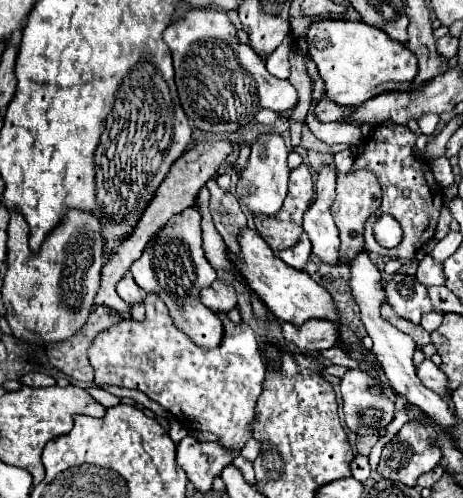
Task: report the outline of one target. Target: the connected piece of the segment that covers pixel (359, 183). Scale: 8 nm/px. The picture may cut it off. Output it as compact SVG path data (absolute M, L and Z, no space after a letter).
M371 171L337 173L337 197L331 205L331 215L335 219L339 233L341 233L341 257L343 257L343 261L349 257L355 257L361 249L365 249L363 225L369 219L369 215L375 213L379 203L381 203L381 187L379 187L377 177Z

